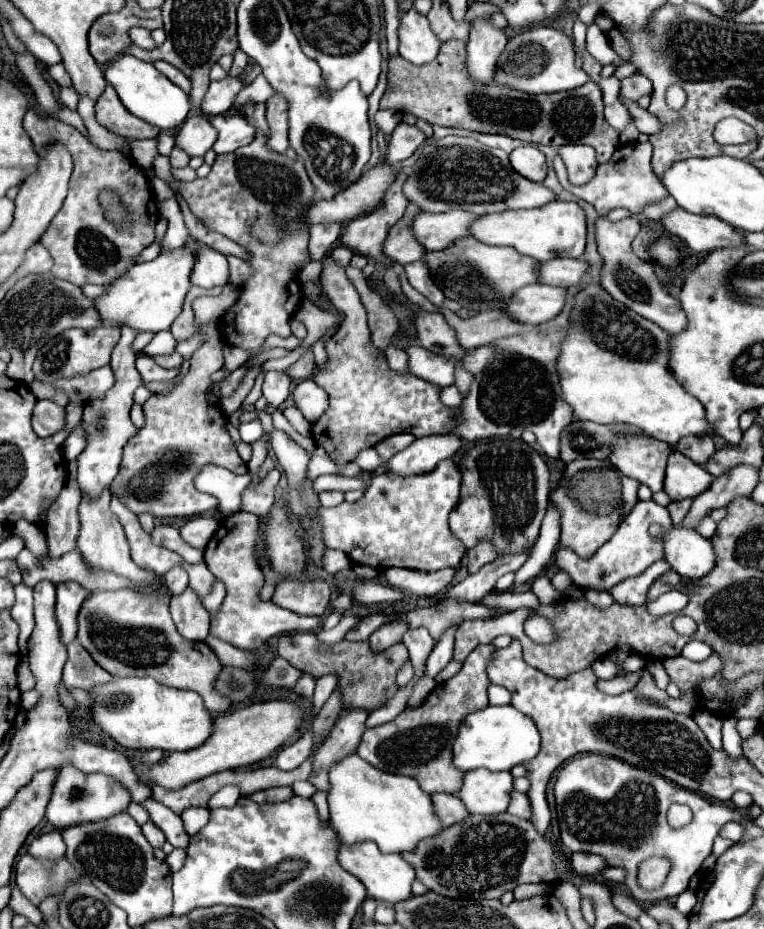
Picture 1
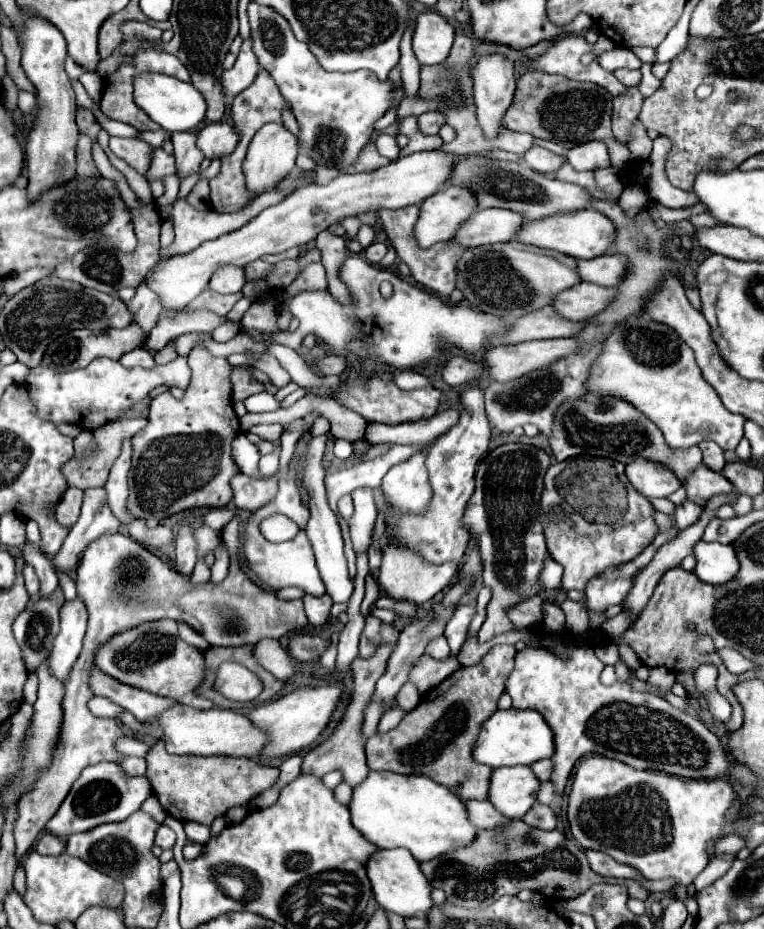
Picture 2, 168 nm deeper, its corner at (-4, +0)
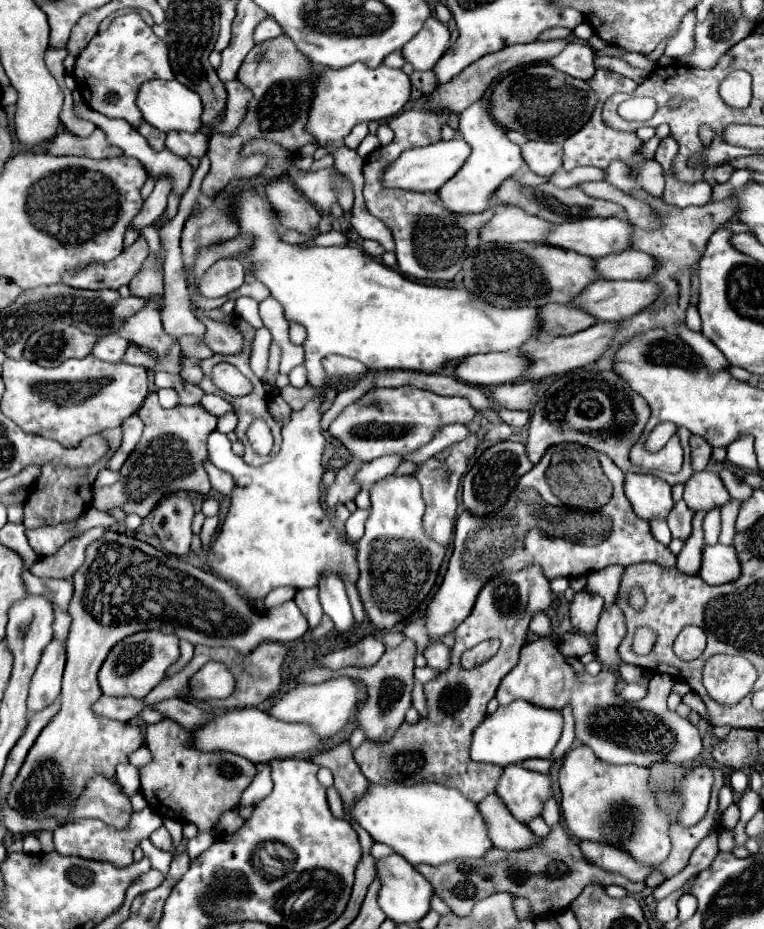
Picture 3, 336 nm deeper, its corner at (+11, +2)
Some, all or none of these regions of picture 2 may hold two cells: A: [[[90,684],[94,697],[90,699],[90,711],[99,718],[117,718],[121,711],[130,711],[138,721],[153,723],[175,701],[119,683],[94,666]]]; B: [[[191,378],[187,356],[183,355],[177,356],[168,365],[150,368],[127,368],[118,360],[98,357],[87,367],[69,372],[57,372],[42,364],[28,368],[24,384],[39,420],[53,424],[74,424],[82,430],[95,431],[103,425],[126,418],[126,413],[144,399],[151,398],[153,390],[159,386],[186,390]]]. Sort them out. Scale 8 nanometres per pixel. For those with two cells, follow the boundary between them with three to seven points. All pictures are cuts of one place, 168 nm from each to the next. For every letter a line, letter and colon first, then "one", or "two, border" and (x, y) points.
A: two, border (95, 695), (105, 696), (123, 708)
B: one

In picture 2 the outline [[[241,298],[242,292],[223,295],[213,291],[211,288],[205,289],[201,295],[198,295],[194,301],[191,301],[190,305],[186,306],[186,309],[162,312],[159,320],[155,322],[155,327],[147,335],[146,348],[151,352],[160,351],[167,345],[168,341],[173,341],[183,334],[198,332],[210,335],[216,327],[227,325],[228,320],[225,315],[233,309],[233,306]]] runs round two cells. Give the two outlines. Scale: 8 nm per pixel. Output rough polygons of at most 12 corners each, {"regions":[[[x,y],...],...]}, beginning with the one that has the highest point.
{"regions":[[[208,288],[188,310],[208,309],[225,316],[242,292],[223,295]],[[208,309],[167,310],[147,335],[157,352],[179,335],[227,323]]]}

